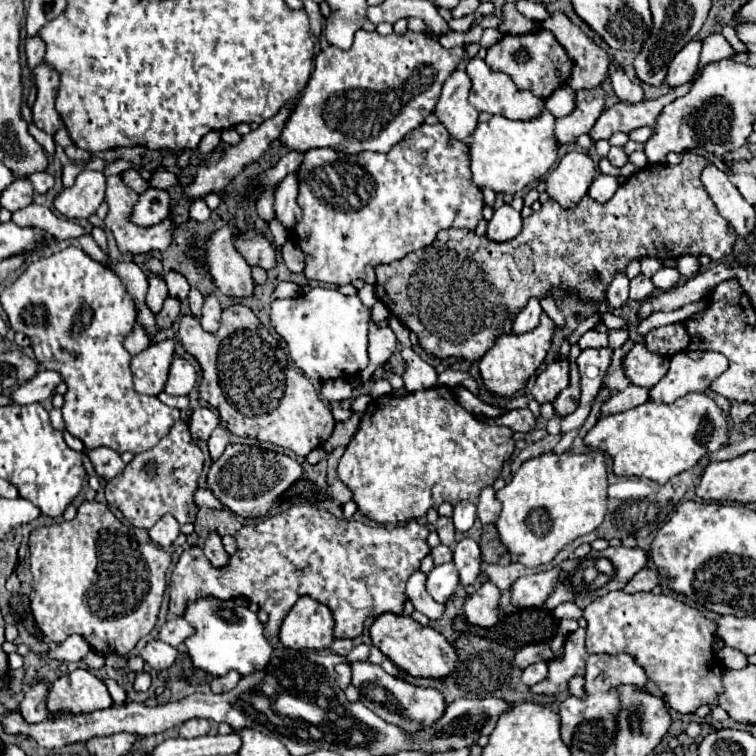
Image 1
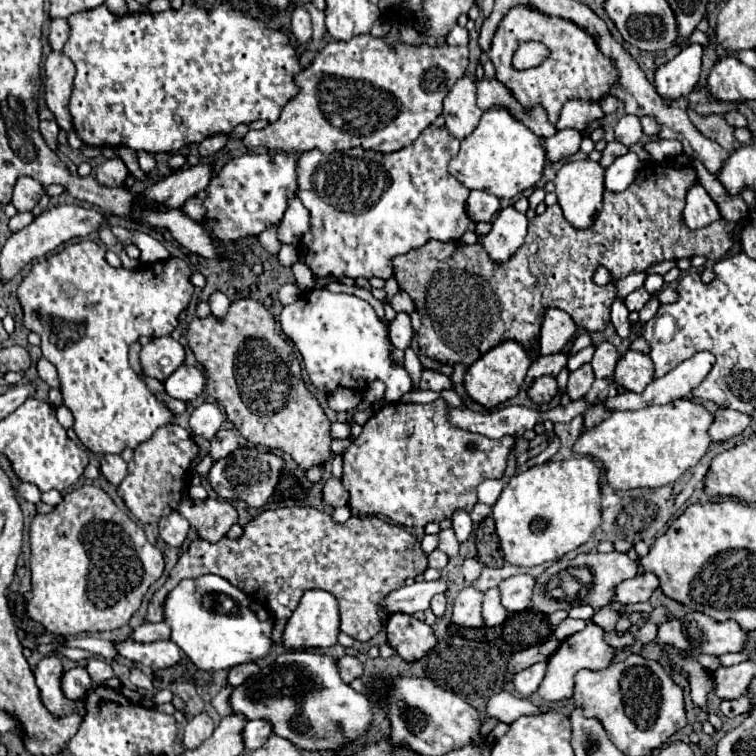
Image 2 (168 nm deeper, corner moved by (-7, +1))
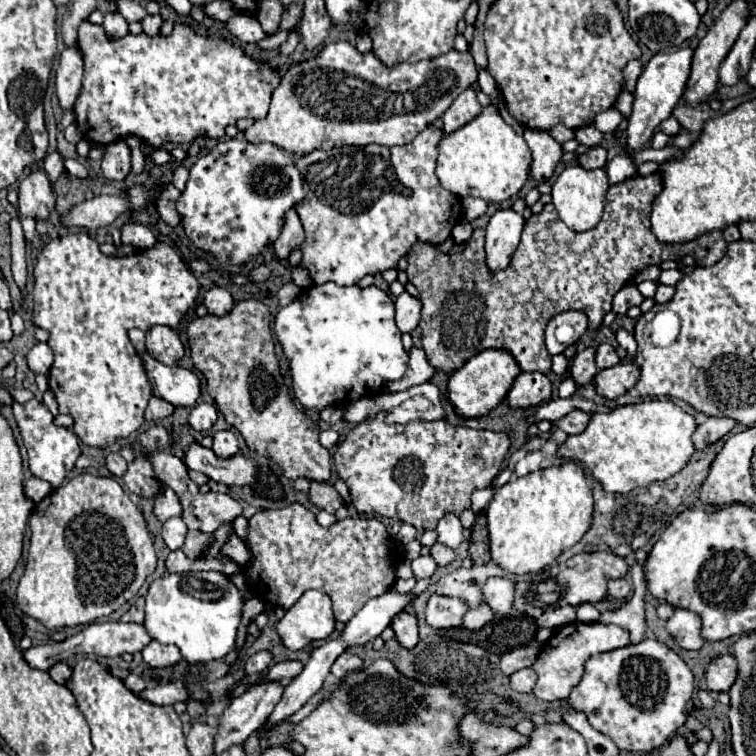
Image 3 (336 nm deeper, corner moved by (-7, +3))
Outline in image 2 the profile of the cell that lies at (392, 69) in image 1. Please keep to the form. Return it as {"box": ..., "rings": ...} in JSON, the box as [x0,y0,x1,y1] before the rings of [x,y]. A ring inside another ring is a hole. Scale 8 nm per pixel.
{"box":[242,34,468,154],"rings":[[[360,34],[360,36],[354,36],[352,40],[348,42],[330,42],[326,44],[326,48],[320,50],[320,54],[316,56],[316,60],[296,76],[296,84],[300,86],[300,94],[296,98],[292,98],[280,118],[274,122],[274,124],[268,124],[266,128],[262,130],[250,130],[242,142],[246,148],[256,148],[256,146],[264,146],[264,148],[270,148],[270,150],[280,150],[280,152],[308,152],[312,148],[318,148],[322,154],[330,154],[334,150],[348,150],[348,148],[364,148],[364,150],[374,150],[374,152],[382,152],[382,154],[388,154],[388,152],[396,152],[396,150],[402,150],[406,146],[410,146],[418,136],[420,132],[430,126],[440,114],[442,114],[442,100],[444,96],[448,94],[448,90],[454,86],[454,82],[464,76],[468,68],[468,48],[466,46],[448,46],[448,44],[442,44],[442,46],[428,46],[428,44],[420,44],[420,46],[412,46],[412,44],[406,44],[406,42],[394,42],[392,46],[388,46],[382,38],[374,38],[372,34]]]}

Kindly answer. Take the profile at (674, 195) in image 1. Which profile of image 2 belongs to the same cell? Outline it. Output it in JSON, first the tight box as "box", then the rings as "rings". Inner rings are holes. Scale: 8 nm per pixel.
{"box":[392,164,738,366],"rings":[[[644,164],[638,170],[636,180],[624,192],[618,194],[604,192],[604,206],[598,212],[598,218],[586,230],[578,230],[570,226],[558,204],[548,206],[544,214],[530,220],[526,242],[506,262],[494,262],[486,254],[482,244],[468,246],[462,244],[462,240],[450,240],[450,242],[430,240],[422,248],[396,256],[392,260],[394,278],[398,280],[400,290],[410,294],[416,312],[422,316],[422,328],[418,332],[420,350],[426,356],[444,364],[462,362],[470,366],[482,354],[486,354],[488,350],[492,350],[504,340],[516,340],[524,348],[530,348],[534,338],[538,336],[540,316],[546,308],[560,308],[568,312],[572,320],[578,326],[584,326],[584,330],[588,332],[604,330],[606,324],[610,322],[610,304],[616,298],[616,284],[596,286],[592,280],[596,266],[600,264],[606,266],[612,272],[614,280],[622,280],[630,272],[648,270],[650,266],[654,266],[654,262],[664,262],[670,258],[680,260],[680,258],[704,256],[714,262],[724,258],[736,240],[736,230],[738,230],[736,222],[720,218],[700,228],[700,234],[690,230],[684,224],[682,212],[684,212],[686,194],[696,182],[698,182],[698,174],[692,164],[684,168],[674,168],[670,164]]]}

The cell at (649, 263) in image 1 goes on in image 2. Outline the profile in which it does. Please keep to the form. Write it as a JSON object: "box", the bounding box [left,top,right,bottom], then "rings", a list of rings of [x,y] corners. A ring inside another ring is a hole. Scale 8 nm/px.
{"box":[644,274,664,294],"rings":[[[650,274],[644,282],[644,288],[650,292],[650,294],[658,294],[664,286],[664,276],[662,274]]]}

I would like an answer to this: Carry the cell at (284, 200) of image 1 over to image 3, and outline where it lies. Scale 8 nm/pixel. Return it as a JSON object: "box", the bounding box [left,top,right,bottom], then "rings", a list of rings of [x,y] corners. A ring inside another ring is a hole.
{"box":[272,208,306,260],"rings":[[[292,208],[286,214],[286,224],[284,224],[284,228],[282,228],[282,232],[280,232],[280,236],[278,236],[278,240],[274,242],[272,248],[274,248],[274,252],[276,252],[276,256],[280,260],[288,260],[290,252],[296,250],[296,248],[300,248],[302,242],[304,242],[304,238],[306,238],[306,234],[304,234],[302,222],[300,222],[296,210]]]}

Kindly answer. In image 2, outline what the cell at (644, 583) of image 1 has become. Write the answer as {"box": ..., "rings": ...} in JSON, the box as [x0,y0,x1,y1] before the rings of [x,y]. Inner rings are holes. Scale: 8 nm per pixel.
{"box":[616,572,658,604],"rings":[[[644,572],[638,574],[630,580],[624,580],[618,588],[616,588],[616,598],[622,604],[636,604],[636,602],[646,602],[650,600],[652,592],[658,588],[658,576]]]}

